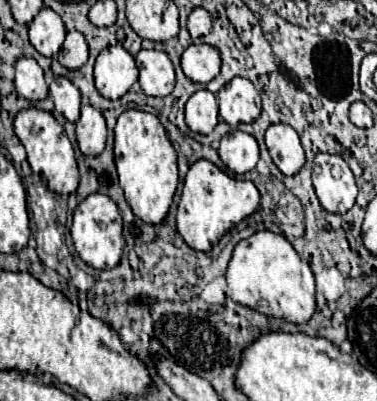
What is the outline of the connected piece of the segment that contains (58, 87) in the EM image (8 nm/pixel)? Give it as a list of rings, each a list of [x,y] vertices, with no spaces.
[[[65,77],[53,79],[49,85],[49,95],[55,101],[55,111],[63,113],[67,121],[75,123],[79,119],[81,93],[69,79],[65,79]]]

